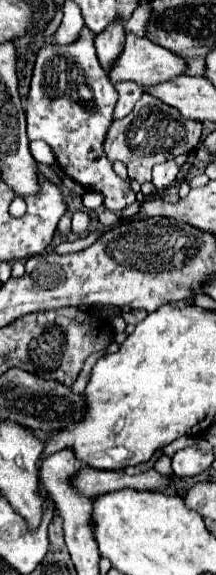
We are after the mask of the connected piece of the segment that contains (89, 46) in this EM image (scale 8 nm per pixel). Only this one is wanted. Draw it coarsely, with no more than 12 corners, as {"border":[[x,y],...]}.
{"border":[[87,26],[37,50],[27,136],[121,212],[135,192],[103,152],[117,90]]}

